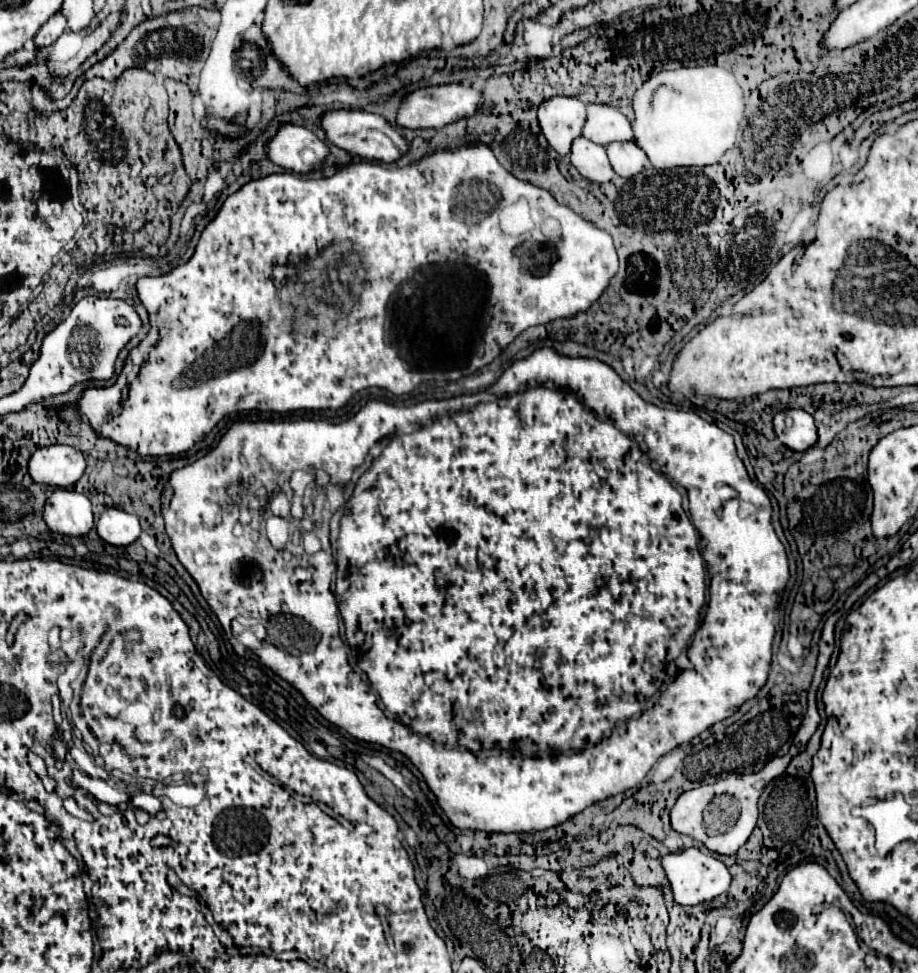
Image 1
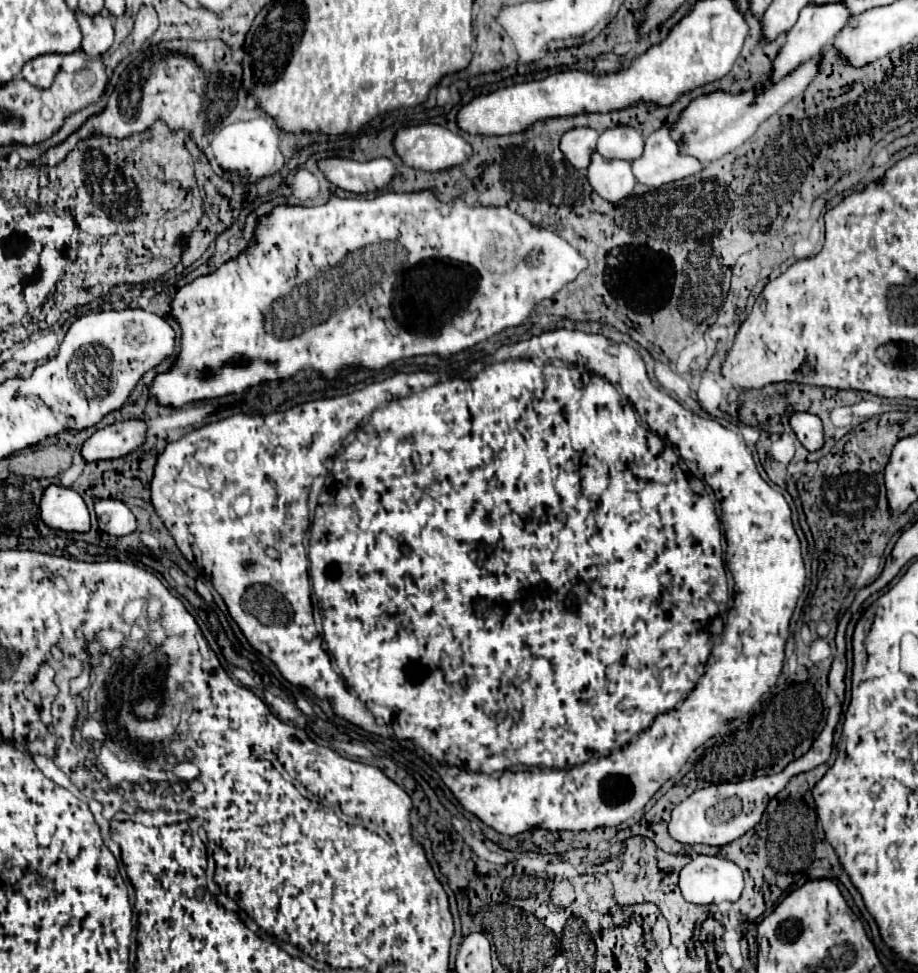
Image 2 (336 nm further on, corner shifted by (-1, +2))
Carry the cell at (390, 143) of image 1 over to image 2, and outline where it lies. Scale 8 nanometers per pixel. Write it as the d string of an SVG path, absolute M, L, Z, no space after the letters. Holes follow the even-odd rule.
M419 124L419 126L399 128L393 138L393 148L405 166L413 166L425 172L437 172L449 166L457 166L471 154L471 146L459 134L453 134L451 130L437 124Z

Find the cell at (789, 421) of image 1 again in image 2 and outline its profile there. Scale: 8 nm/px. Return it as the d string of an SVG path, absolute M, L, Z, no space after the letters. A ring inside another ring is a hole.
M795 412L791 416L791 428L799 442L809 450L819 450L823 446L823 424L821 418L809 412Z

